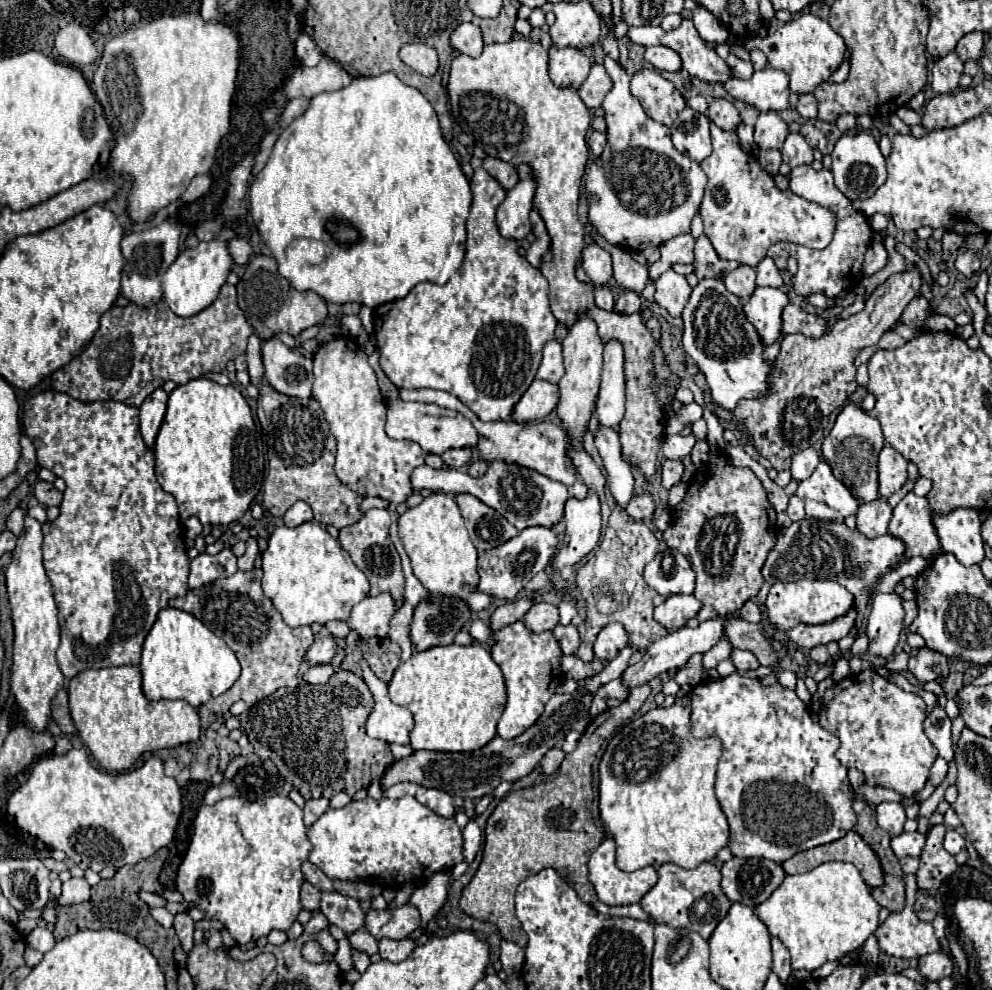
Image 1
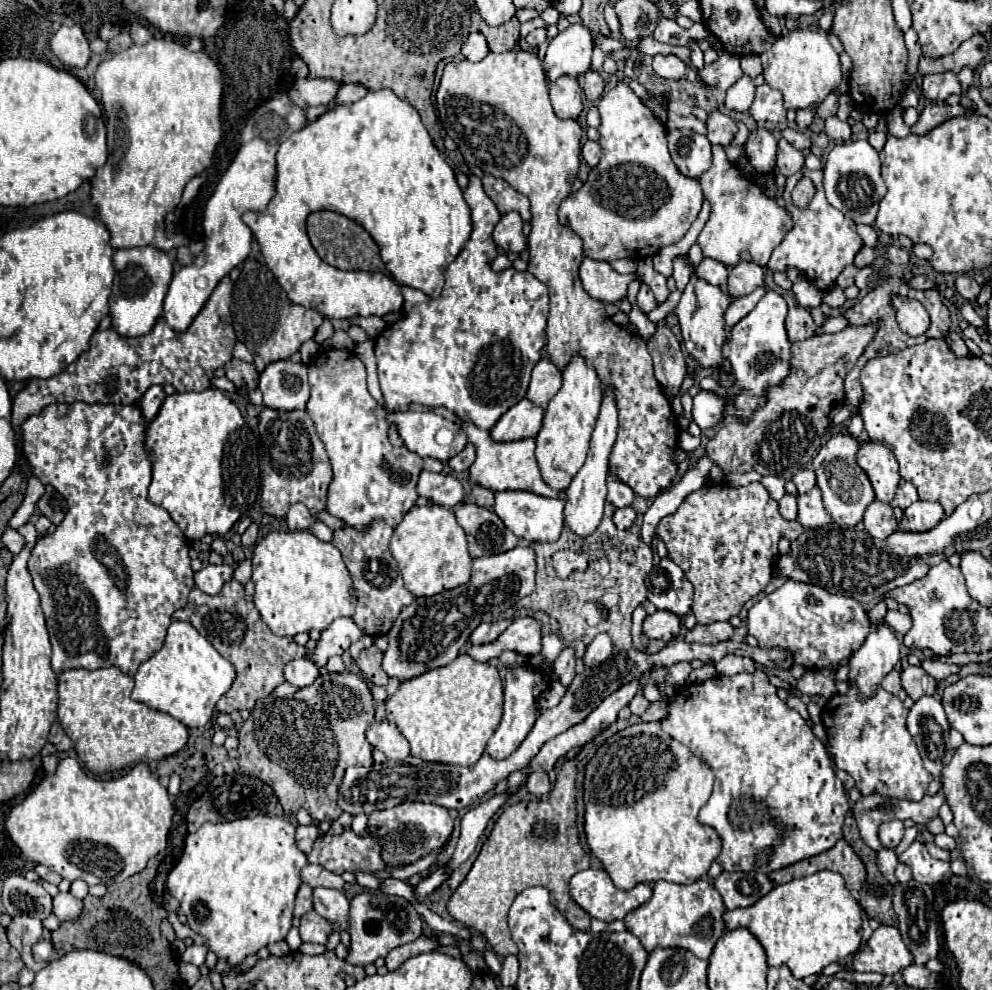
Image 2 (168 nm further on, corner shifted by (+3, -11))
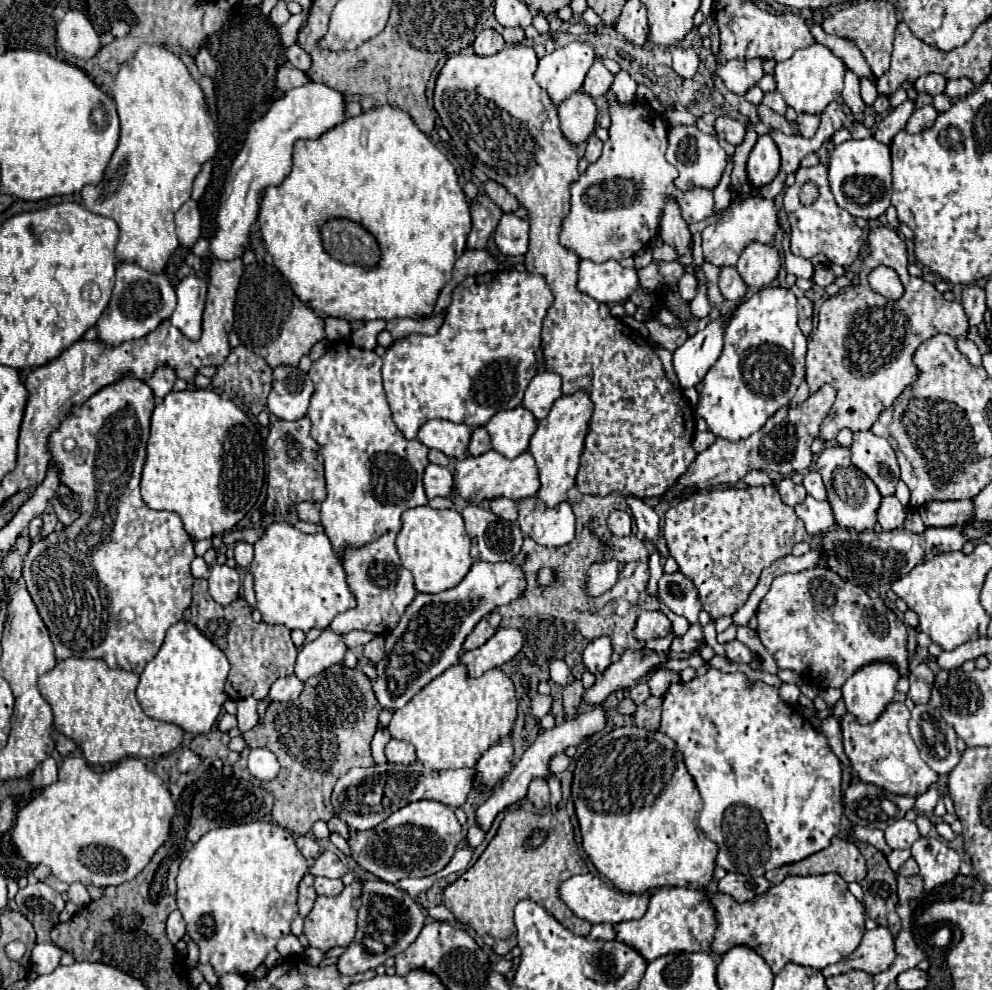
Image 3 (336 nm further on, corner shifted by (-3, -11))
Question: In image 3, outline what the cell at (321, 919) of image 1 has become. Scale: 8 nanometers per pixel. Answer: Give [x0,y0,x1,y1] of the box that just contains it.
[305,881,361,949]

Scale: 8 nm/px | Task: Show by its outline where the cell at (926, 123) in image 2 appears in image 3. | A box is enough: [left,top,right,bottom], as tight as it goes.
[907,105,939,133]

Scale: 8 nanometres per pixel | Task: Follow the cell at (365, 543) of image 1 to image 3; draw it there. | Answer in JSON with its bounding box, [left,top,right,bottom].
[331,531,417,635]

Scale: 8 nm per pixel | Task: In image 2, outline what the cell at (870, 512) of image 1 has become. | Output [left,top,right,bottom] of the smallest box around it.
[863,499,897,539]

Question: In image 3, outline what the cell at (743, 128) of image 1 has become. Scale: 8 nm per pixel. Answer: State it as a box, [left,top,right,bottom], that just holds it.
[577,261,637,303]

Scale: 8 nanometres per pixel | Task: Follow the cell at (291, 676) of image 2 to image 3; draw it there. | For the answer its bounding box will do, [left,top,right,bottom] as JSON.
[269,675,303,701]

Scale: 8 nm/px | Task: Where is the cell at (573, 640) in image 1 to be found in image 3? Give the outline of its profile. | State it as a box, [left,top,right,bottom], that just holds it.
[563,677,585,715]

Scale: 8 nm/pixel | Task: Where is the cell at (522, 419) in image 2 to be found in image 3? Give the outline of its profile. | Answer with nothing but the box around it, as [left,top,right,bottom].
[487,407,539,459]

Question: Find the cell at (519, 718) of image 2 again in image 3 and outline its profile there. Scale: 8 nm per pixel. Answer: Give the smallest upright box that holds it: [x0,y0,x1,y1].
[475,735,513,789]

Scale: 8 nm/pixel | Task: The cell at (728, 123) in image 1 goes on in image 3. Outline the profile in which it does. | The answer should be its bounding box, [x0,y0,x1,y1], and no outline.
[715,117,745,145]

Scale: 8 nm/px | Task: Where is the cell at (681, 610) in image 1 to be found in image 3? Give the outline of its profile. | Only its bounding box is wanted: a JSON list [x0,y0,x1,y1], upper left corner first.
[635,611,671,641]

